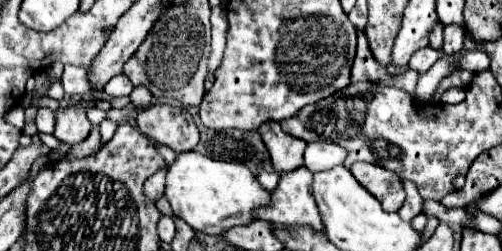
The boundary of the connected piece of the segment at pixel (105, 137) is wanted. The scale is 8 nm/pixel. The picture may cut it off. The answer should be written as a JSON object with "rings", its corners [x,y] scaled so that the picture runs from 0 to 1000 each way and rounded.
{"rings":[[[209,474],[209,482],[201,482],[197,514],[201,514],[201,582],[197,598],[201,598],[213,562],[221,562],[221,554],[225,554],[225,530],[229,530],[229,514],[233,514],[233,490],[229,490],[229,482]]]}

